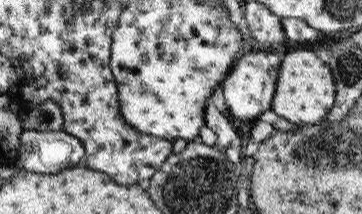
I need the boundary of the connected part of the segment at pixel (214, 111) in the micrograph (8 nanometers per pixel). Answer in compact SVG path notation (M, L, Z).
M217 88L208 97L208 102L204 107L204 118L207 120L207 127L210 127L219 135L215 147L222 152L237 137L237 132L231 127L231 123L227 119L227 111L222 91L220 88Z

